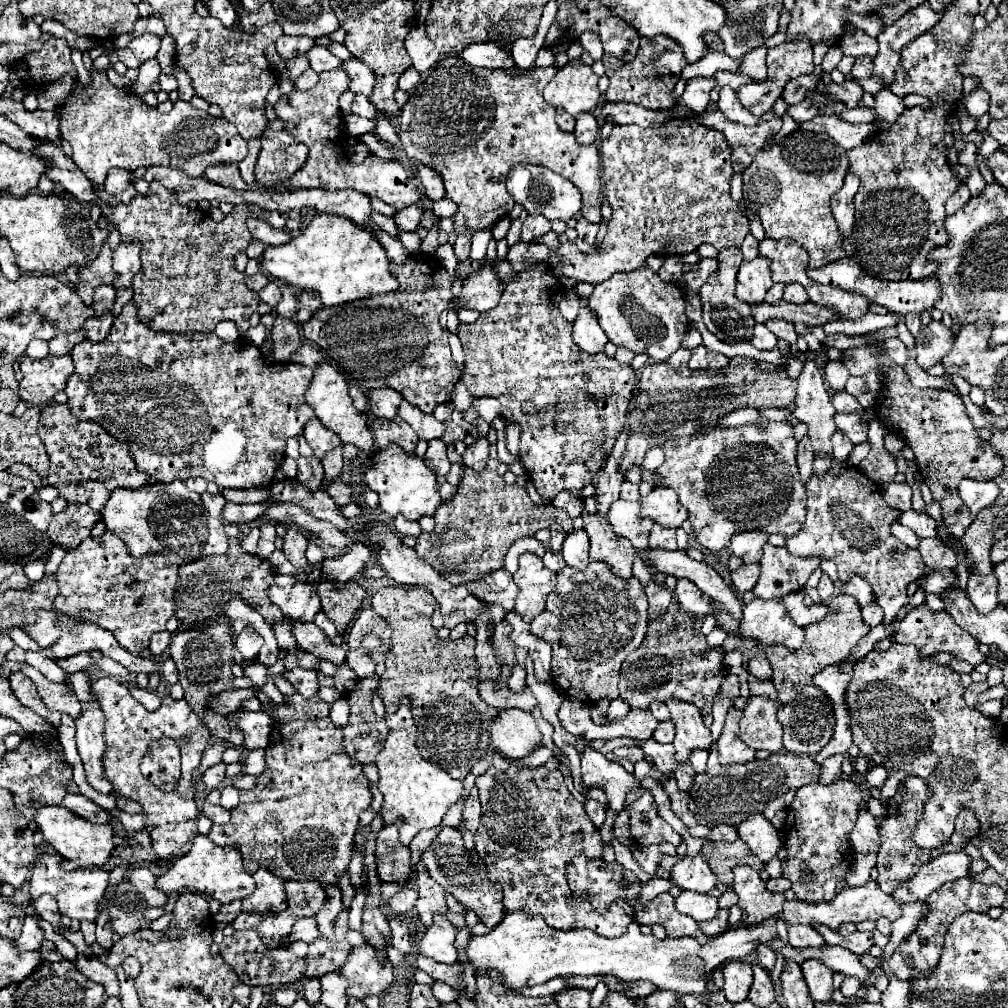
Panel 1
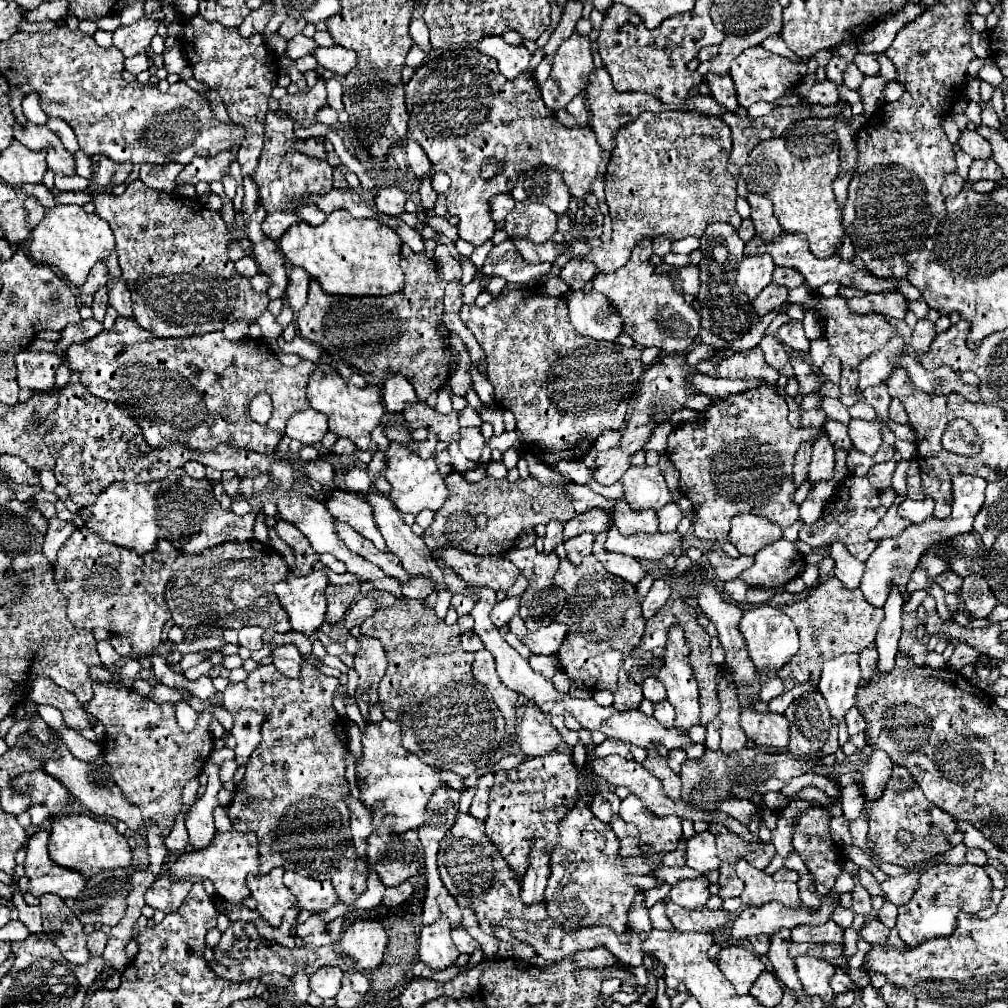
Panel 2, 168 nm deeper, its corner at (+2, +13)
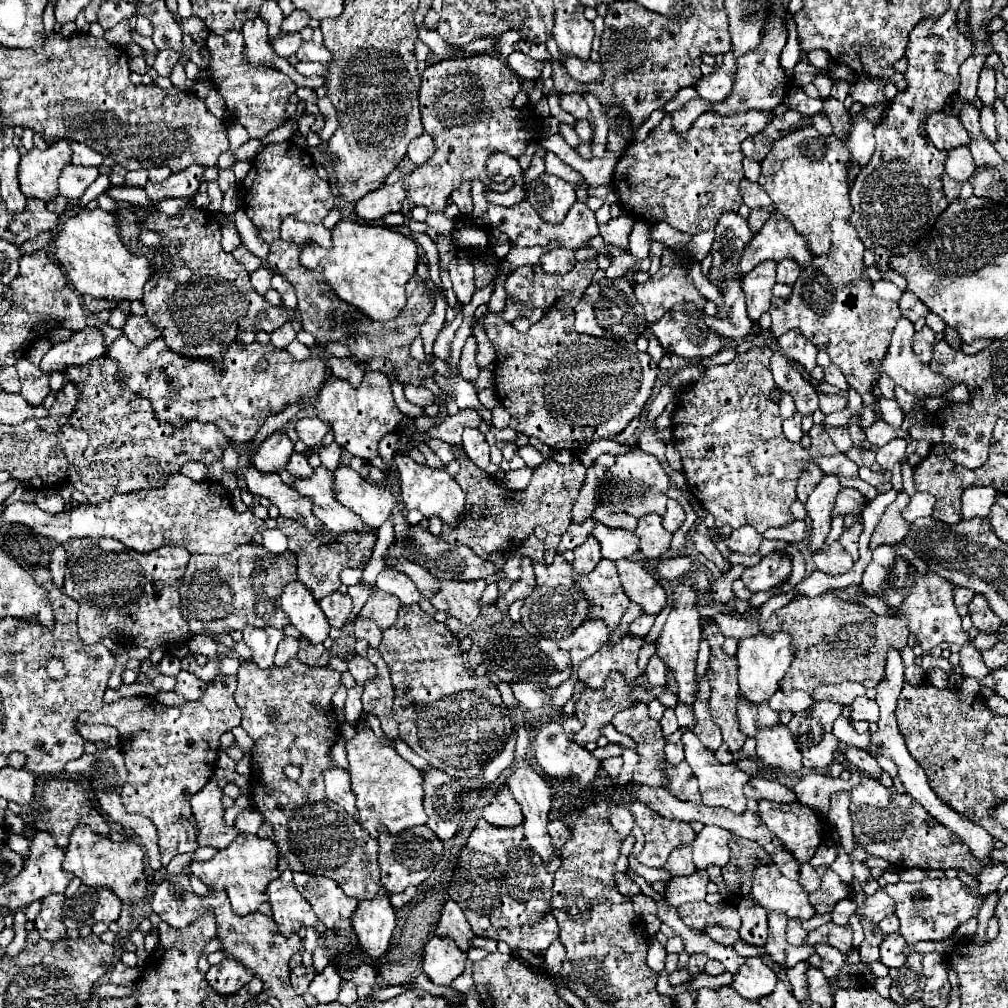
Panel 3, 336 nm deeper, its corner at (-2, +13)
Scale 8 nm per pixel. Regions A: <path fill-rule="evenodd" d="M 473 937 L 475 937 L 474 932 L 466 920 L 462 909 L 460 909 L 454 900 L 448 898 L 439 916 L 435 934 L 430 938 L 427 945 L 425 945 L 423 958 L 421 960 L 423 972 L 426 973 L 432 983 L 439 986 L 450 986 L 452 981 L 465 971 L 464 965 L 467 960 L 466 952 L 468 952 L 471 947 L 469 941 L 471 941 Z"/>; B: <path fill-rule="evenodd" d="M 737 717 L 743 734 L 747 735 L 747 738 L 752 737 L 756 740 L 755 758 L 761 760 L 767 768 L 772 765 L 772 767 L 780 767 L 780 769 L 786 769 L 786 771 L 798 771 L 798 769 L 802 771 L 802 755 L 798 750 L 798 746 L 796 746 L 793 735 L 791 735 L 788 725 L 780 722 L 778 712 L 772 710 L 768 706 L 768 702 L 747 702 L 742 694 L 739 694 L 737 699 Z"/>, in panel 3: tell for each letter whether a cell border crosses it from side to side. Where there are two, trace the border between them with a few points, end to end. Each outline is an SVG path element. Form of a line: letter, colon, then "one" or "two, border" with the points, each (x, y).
A: two, border (435, 934), (449, 936), (465, 952)
B: two, border (780, 723), (773, 726), (765, 726), (753, 737)

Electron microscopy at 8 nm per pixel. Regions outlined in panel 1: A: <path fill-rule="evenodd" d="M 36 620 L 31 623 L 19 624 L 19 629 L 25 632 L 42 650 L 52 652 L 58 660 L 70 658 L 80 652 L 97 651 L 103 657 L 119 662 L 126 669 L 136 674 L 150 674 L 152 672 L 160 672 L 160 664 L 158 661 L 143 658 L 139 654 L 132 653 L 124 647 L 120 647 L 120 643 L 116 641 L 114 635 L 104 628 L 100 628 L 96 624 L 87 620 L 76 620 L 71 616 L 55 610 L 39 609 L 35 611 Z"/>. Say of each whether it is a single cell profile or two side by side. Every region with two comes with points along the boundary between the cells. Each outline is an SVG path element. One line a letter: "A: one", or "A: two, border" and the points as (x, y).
A: one

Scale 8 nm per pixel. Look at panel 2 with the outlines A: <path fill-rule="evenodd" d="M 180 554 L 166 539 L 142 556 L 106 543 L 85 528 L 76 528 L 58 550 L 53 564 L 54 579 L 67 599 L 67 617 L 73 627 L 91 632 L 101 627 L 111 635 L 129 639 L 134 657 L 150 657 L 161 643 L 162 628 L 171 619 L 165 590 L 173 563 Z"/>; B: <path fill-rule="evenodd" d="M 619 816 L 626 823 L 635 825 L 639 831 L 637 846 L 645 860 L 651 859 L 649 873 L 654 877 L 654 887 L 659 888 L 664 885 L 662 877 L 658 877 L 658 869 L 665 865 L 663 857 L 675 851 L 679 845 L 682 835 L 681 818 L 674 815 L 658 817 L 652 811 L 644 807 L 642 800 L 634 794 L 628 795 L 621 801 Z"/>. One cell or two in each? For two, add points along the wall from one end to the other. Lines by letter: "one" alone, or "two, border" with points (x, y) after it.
A: one
B: one

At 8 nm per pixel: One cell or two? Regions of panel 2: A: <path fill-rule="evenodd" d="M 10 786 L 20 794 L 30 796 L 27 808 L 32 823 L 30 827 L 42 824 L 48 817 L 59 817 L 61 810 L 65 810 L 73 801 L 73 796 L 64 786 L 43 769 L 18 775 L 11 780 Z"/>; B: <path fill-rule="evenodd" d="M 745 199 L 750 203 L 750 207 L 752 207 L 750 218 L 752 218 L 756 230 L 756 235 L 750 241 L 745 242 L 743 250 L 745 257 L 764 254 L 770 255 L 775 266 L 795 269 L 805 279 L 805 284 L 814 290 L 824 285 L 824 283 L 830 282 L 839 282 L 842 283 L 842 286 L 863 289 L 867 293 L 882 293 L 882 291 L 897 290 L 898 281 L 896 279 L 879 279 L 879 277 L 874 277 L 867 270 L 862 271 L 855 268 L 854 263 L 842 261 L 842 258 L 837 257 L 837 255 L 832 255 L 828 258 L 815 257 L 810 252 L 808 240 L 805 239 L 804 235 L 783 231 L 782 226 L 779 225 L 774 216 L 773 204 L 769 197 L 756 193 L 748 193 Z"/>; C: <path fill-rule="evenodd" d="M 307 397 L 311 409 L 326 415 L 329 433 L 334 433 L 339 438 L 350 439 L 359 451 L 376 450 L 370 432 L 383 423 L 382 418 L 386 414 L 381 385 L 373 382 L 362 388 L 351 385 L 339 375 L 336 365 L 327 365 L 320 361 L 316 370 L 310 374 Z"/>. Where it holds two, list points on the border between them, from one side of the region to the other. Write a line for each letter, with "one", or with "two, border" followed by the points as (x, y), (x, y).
A: one
B: two, border (782, 229), (769, 240), (756, 234)
C: one

